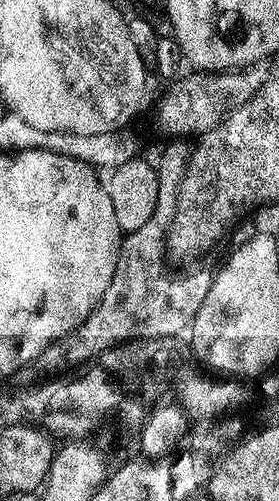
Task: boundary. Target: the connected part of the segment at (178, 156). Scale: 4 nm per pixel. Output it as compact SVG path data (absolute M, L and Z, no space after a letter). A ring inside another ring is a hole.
M181 140L166 142L169 143L162 148L161 155L155 158L159 200L155 200L155 212L151 212L151 220L147 220L143 228L135 228L135 232L122 237L115 264L115 276L111 276L107 292L103 292L99 304L95 304L83 324L79 324L67 337L53 343L52 353L44 359L47 369L65 370L68 366L81 365L84 367L97 360L92 358L97 358L100 354L108 355L114 348L123 346L126 342L181 336L184 330L186 333L197 321L199 308L205 306L207 292L213 290L214 271L189 268L186 269L189 270L186 274L180 274L179 271L172 270L177 268L167 261L165 237L169 235L169 225L175 216L177 189L191 150L188 145L185 147L181 143L184 141Z

